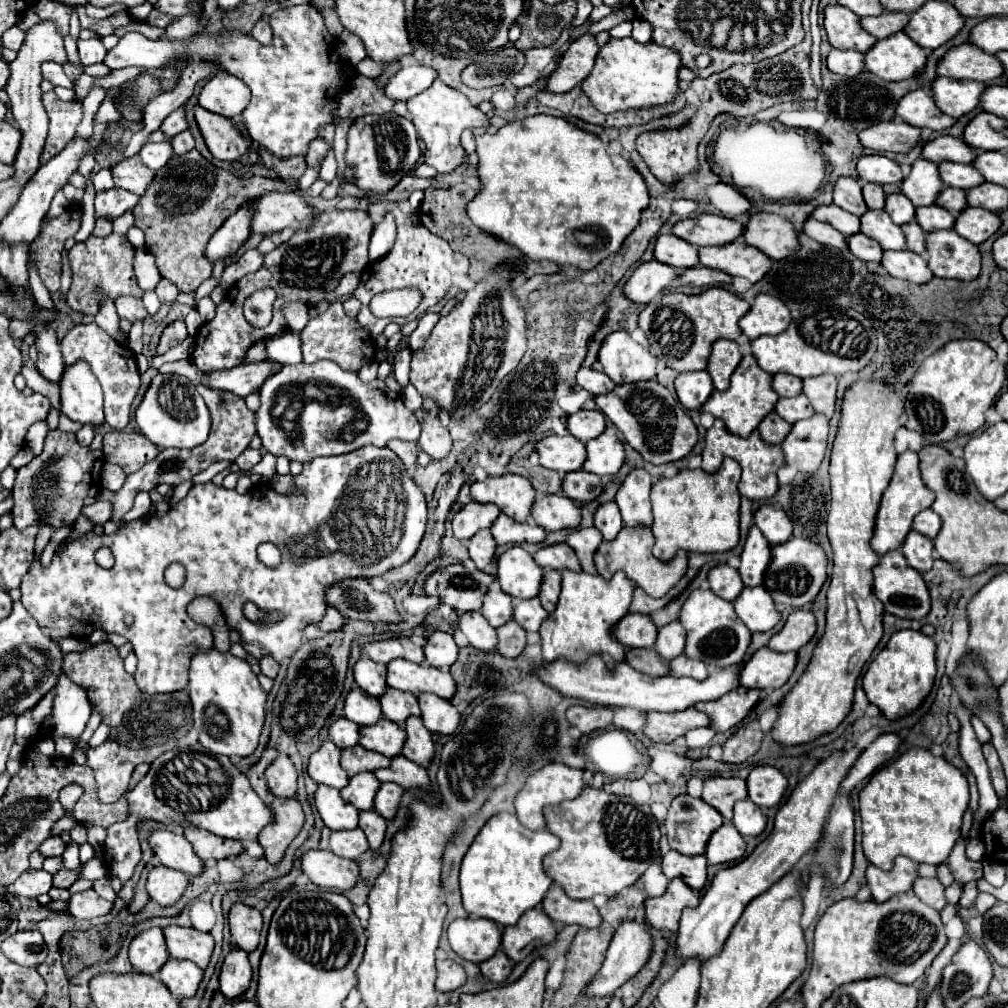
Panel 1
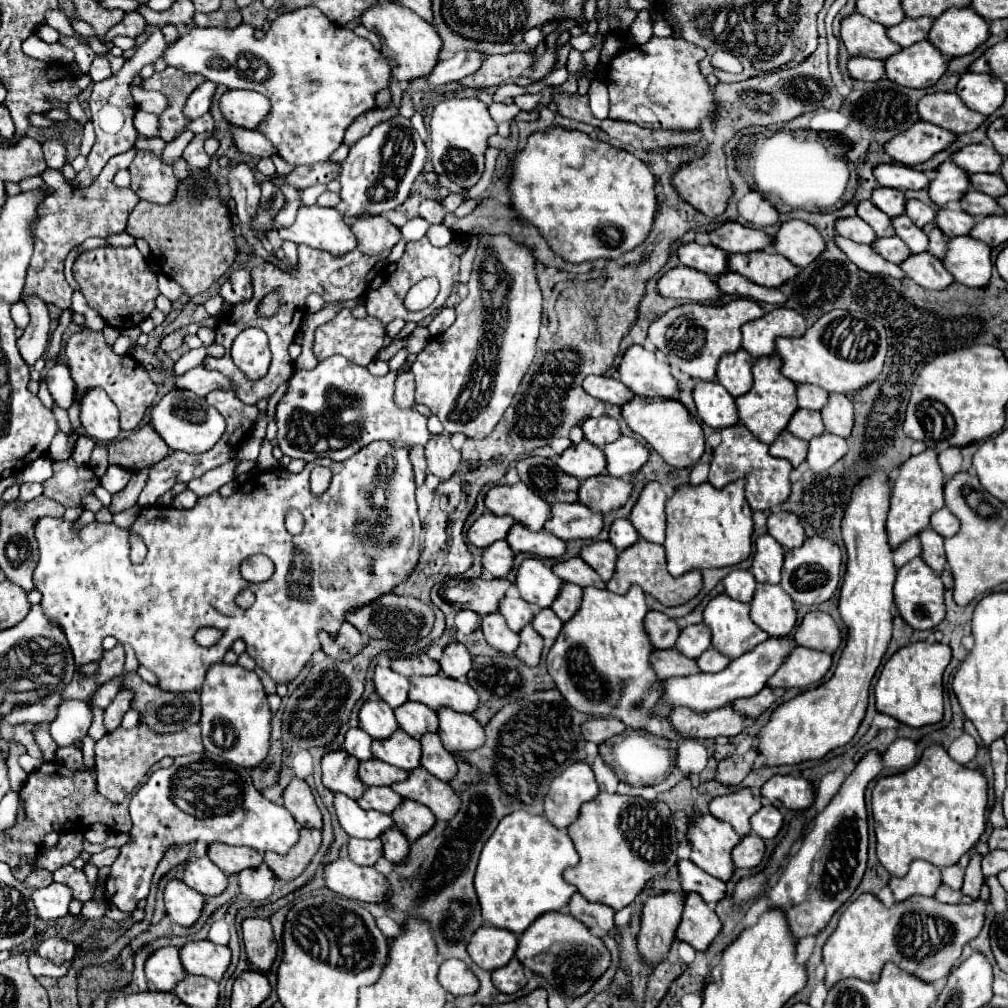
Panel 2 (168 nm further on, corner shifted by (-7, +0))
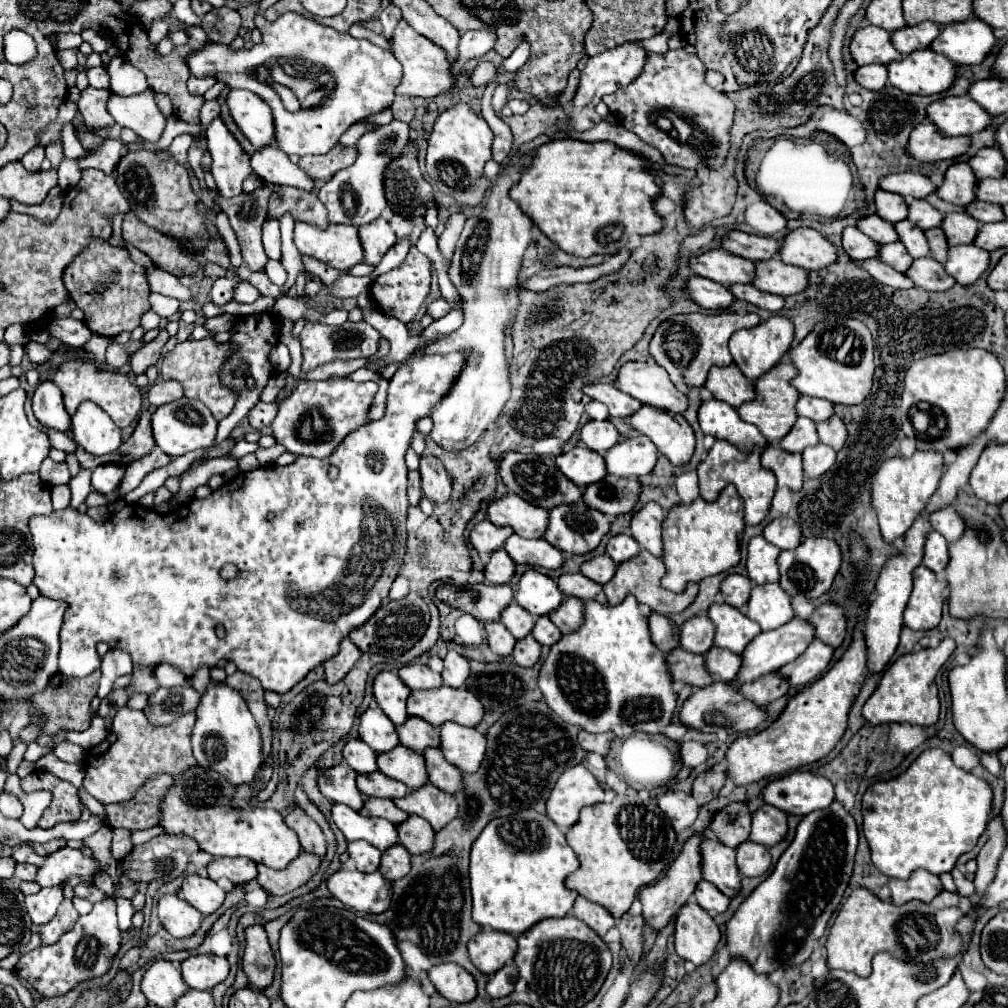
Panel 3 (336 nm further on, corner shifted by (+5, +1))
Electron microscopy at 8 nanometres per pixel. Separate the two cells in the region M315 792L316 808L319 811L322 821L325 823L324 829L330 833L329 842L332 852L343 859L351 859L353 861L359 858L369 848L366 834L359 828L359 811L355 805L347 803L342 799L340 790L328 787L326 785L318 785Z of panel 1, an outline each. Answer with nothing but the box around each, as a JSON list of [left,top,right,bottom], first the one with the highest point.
[[315,785,361,833],[329,828,369,861]]

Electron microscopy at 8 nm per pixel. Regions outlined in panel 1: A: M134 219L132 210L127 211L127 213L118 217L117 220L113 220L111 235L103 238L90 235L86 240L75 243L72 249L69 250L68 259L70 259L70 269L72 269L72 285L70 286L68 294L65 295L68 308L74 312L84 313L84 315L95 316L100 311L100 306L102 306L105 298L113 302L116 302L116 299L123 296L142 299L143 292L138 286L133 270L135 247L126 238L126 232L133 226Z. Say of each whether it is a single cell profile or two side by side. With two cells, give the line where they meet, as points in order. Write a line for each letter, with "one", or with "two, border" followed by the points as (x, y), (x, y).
A: one

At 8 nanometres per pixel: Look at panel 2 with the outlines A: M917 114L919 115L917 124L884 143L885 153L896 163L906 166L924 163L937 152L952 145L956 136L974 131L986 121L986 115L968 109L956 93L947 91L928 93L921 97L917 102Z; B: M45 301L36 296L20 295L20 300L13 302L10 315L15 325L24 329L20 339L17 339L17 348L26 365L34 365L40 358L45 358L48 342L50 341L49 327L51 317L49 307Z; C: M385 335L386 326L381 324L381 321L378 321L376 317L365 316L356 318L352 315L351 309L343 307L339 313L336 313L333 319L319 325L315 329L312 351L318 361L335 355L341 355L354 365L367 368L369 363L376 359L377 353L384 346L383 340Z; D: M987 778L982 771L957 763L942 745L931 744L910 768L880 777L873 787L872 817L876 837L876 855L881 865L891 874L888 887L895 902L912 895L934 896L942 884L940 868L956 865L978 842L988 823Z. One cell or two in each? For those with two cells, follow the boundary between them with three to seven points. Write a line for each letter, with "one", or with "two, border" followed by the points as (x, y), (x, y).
A: two, border (919, 120), (924, 119), (942, 128), (946, 128), (955, 136)
B: two, border (19, 300), (26, 306), (29, 314), (28, 325), (25, 329)
C: one
D: two, border (939, 868), (927, 860), (915, 859), (902, 876), (892, 876)

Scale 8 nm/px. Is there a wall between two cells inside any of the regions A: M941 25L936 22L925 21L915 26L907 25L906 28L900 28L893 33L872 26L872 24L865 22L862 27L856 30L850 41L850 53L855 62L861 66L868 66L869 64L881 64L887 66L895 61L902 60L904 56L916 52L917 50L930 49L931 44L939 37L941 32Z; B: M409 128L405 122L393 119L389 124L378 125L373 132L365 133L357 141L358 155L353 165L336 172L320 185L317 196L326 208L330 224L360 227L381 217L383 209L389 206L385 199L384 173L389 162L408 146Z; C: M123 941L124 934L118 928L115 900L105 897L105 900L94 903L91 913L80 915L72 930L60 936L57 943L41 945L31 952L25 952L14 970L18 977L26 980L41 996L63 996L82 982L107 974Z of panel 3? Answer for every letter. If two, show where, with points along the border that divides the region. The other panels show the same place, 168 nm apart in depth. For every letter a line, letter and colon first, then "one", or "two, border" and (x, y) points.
A: two, border (892, 33), (890, 35), (891, 43), (904, 55)
B: one
C: one

